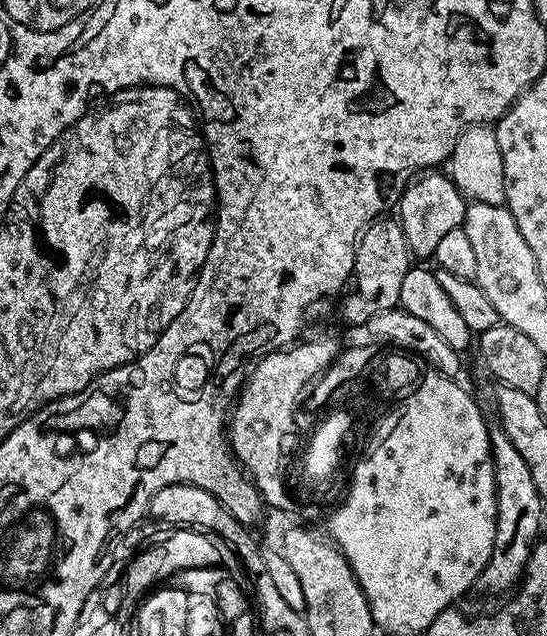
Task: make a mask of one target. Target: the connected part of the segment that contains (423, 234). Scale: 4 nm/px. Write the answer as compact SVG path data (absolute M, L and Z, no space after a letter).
M426 171L410 181L396 204L396 212L402 216L400 231L408 239L408 247L415 258L433 258L436 247L448 231L463 228L466 219L467 198L454 185L445 172Z

